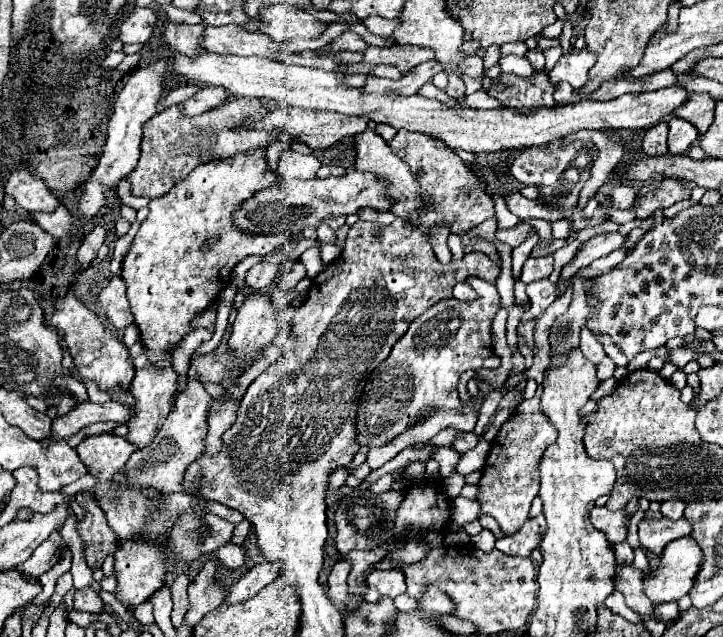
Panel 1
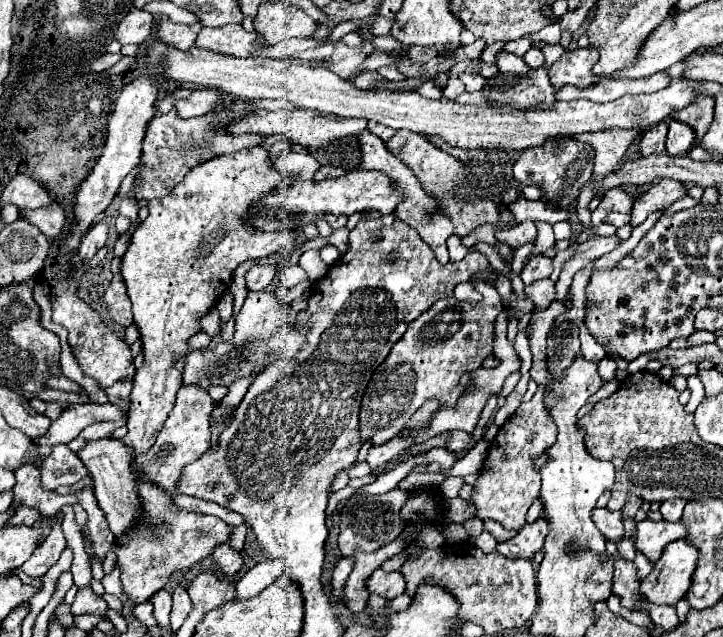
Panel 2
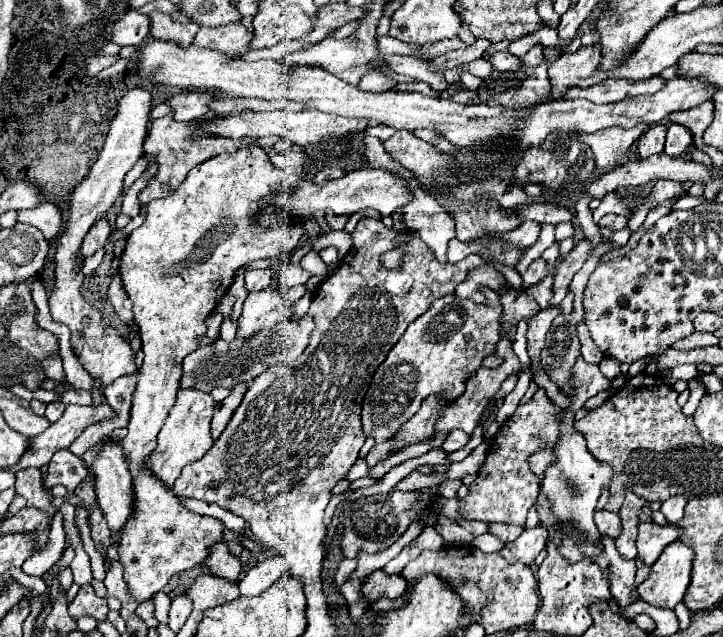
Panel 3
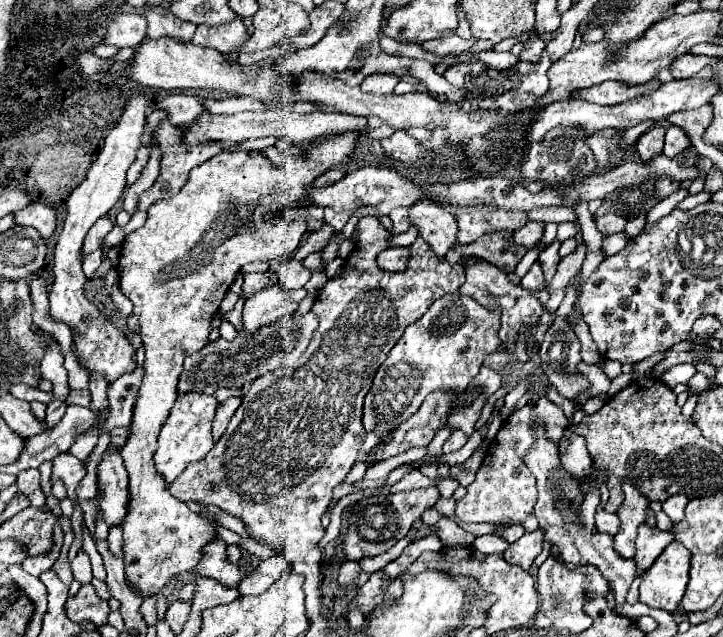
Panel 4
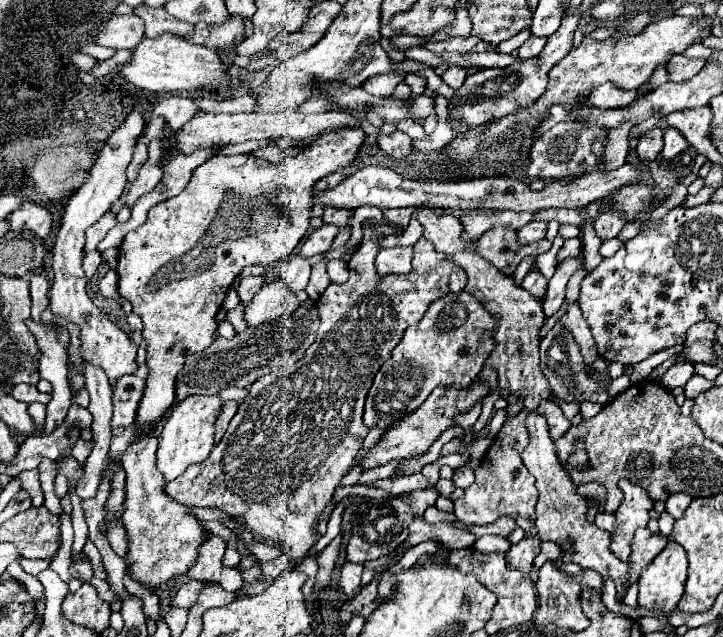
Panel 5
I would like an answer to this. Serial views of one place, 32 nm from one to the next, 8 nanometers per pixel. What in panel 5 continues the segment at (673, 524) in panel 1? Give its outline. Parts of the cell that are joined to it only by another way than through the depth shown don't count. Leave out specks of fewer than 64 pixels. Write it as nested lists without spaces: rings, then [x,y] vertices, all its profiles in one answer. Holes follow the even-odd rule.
[[[638,528],[634,542],[632,542],[632,556],[630,556],[630,582],[638,580],[642,568],[648,568],[648,564],[654,560],[654,556],[658,556],[664,546],[668,544],[668,536],[658,532],[652,534],[648,528]]]

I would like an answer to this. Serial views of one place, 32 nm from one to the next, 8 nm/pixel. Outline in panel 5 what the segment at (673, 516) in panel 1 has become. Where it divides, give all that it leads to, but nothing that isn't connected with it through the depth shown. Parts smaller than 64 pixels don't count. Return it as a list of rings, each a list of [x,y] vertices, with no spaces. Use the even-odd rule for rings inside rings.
[[[672,494],[668,500],[666,500],[666,512],[674,518],[674,520],[678,520],[680,516],[684,516],[684,510],[686,510],[686,506],[690,504],[690,496],[688,494]]]

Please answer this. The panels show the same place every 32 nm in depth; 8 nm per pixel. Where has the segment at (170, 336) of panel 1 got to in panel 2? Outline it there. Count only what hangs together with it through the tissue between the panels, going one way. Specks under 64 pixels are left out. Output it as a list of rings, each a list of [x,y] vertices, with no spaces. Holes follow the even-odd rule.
[[[266,148],[242,150],[230,156],[218,156],[210,162],[204,162],[188,172],[188,176],[172,190],[172,194],[164,198],[156,198],[148,202],[148,218],[136,228],[132,242],[122,258],[122,278],[128,288],[128,298],[132,302],[134,324],[140,330],[140,340],[144,346],[144,368],[136,370],[134,388],[132,388],[132,404],[128,410],[128,434],[122,438],[124,444],[134,448],[132,454],[146,452],[160,432],[164,420],[168,418],[176,392],[182,386],[182,374],[174,368],[174,360],[186,352],[186,342],[192,334],[202,330],[198,320],[220,300],[224,290],[232,282],[232,270],[248,260],[272,256],[282,248],[292,248],[296,242],[296,232],[260,232],[254,228],[246,228],[242,224],[242,216],[252,202],[256,202],[264,192],[286,186],[290,178],[272,168],[268,160]]]

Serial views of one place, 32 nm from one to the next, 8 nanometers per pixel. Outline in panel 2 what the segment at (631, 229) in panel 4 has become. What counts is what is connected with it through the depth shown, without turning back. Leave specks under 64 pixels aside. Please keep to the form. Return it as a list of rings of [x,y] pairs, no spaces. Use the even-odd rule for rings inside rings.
[[[660,180],[660,184],[654,185],[642,197],[635,200],[630,224],[638,226],[654,210],[664,210],[670,204],[674,204],[676,200],[686,198],[686,196],[688,196],[688,190],[684,190],[684,186],[680,182],[676,182],[676,180]]]

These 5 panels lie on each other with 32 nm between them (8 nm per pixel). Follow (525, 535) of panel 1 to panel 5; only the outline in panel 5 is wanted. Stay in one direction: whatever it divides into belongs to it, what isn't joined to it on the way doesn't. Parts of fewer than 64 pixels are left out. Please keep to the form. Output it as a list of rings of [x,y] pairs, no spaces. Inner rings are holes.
[[[530,534],[530,536],[524,536],[518,544],[510,546],[510,550],[506,552],[506,560],[510,568],[518,568],[522,574],[528,576],[538,552],[540,552],[540,538]]]

